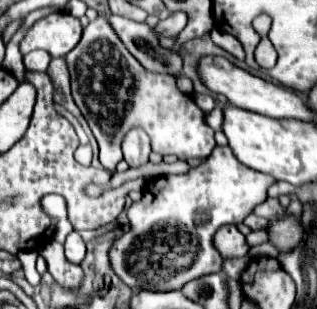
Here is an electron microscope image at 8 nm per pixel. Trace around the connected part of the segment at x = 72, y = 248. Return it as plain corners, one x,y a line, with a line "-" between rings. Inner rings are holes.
75,230
67,234
67,240
65,240
65,256
73,264
81,264
81,260
85,258
85,242
81,240
81,236

